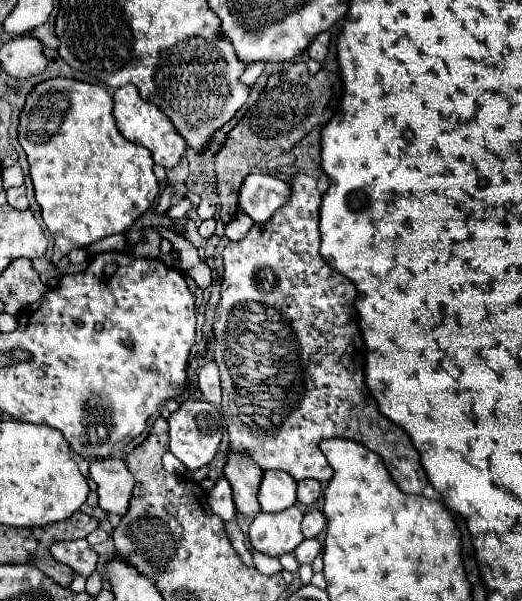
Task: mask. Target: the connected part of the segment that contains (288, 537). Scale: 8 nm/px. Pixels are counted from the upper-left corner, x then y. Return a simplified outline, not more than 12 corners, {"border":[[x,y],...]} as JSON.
{"border":[[297,506],[261,512],[249,526],[251,548],[273,558],[305,540]]}

